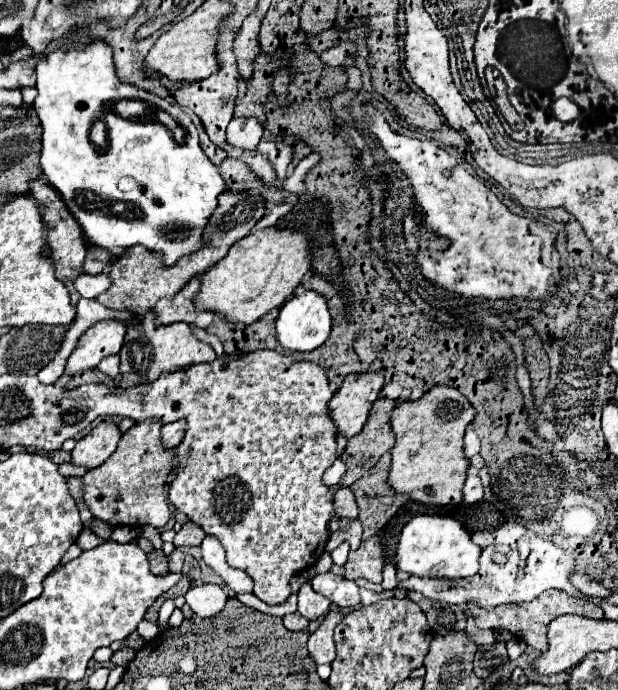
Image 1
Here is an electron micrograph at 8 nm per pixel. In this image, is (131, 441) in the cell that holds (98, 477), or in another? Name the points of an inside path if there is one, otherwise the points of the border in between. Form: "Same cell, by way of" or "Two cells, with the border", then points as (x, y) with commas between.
Same cell, by way of (115, 459)

